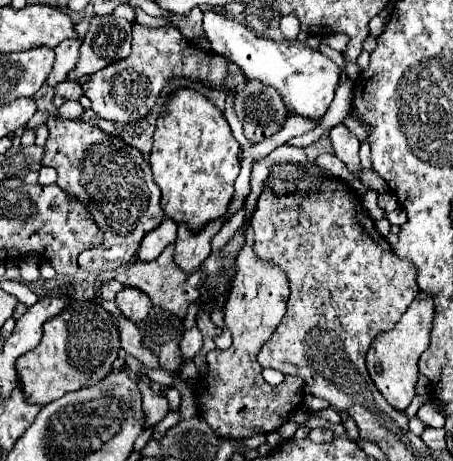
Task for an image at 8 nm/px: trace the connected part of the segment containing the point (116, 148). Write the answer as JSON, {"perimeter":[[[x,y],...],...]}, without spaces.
{"perimeter":[[[49,116],[47,128],[49,138],[45,142],[47,152],[43,166],[57,170],[57,186],[75,194],[105,234],[99,248],[81,252],[79,268],[91,276],[97,276],[127,264],[137,254],[145,234],[155,230],[165,216],[159,204],[159,188],[151,176],[151,166],[139,150],[125,146],[125,142],[105,134],[93,124]]]}

